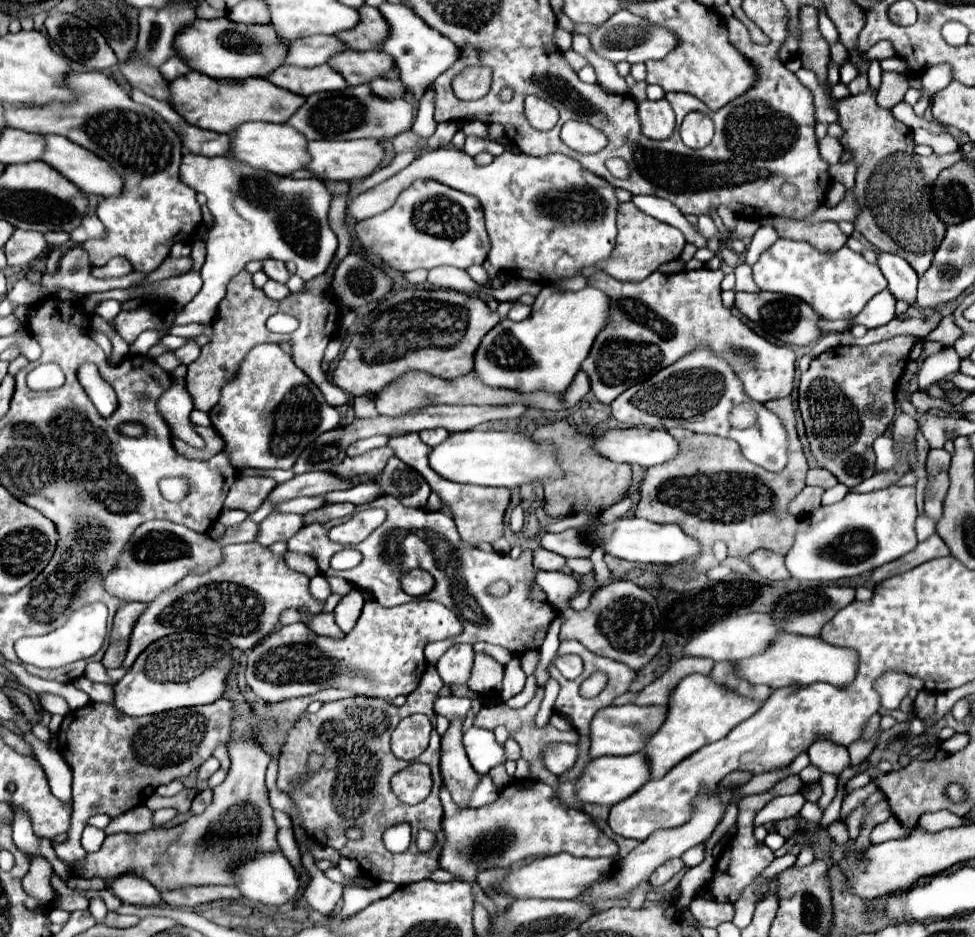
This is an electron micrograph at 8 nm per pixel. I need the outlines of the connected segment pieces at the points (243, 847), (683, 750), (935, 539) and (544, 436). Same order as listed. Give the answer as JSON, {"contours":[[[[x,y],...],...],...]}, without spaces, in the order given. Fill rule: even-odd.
{"contours":[[[[234,659],[232,671],[228,673],[228,683],[222,695],[222,699],[236,703],[236,715],[232,717],[232,739],[226,743],[232,765],[224,783],[214,789],[214,801],[210,803],[210,807],[202,815],[190,817],[186,823],[172,829],[150,829],[146,833],[136,833],[136,835],[132,833],[108,835],[100,851],[86,855],[86,861],[82,867],[84,877],[90,875],[90,877],[114,879],[122,873],[134,873],[148,880],[152,885],[156,885],[158,889],[176,889],[176,887],[188,887],[188,885],[234,885],[234,879],[228,873],[230,865],[234,865],[242,857],[248,857],[252,851],[278,851],[276,823],[272,817],[272,807],[268,805],[266,785],[264,785],[264,775],[270,763],[270,755],[266,755],[260,743],[256,743],[256,739],[248,735],[248,723],[252,723],[252,719],[248,719],[248,707],[238,689],[238,681],[236,681],[238,667],[240,663],[238,659]]],[[[688,675],[676,685],[676,689],[670,695],[668,701],[668,719],[662,723],[662,727],[652,735],[652,739],[644,745],[642,753],[648,759],[648,767],[652,771],[652,779],[662,779],[680,759],[692,755],[700,747],[714,743],[722,737],[726,737],[736,725],[740,725],[744,719],[752,717],[760,709],[762,701],[756,699],[744,699],[736,693],[728,691],[726,687],[716,685],[706,675]]],[[[932,535],[928,537],[926,541],[918,543],[914,551],[906,553],[904,557],[888,563],[888,565],[882,565],[878,569],[874,569],[872,573],[872,585],[876,585],[878,581],[884,581],[886,577],[892,577],[892,575],[900,575],[904,571],[910,571],[912,567],[918,567],[920,563],[926,563],[930,559],[936,559],[936,557],[946,557],[950,555],[950,549],[946,547],[946,543],[938,537],[938,535]]],[[[552,421],[546,425],[540,425],[532,439],[536,443],[552,443],[556,447],[556,461],[560,463],[560,469],[564,471],[564,477],[560,479],[540,479],[544,487],[544,499],[546,499],[546,513],[550,517],[566,517],[576,511],[592,511],[598,513],[606,507],[614,505],[624,491],[630,485],[632,471],[630,465],[618,465],[604,457],[600,457],[592,449],[592,437],[588,433],[578,433],[576,427],[572,427],[568,421]],[[624,479],[624,485],[622,485]]]]}

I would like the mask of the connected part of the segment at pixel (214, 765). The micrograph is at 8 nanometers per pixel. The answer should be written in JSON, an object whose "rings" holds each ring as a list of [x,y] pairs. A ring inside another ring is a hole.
{"rings":[[[210,757],[208,761],[204,761],[202,763],[202,767],[198,769],[198,773],[196,773],[197,780],[207,780],[216,769],[220,767],[220,763],[218,763],[218,759],[214,759],[214,757]]]}

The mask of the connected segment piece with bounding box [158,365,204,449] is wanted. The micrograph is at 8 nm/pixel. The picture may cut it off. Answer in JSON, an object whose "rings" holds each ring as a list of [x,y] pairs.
{"rings":[[[180,365],[172,371],[174,385],[158,399],[158,411],[168,421],[172,435],[176,439],[182,439],[184,443],[200,449],[204,445],[202,437],[194,431],[194,425],[190,421],[190,413],[194,409],[192,397],[186,391],[186,365]]]}

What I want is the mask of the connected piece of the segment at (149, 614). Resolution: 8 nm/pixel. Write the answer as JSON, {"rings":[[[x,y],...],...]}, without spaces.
{"rings":[[[260,543],[228,545],[224,547],[224,559],[216,567],[180,579],[180,583],[168,587],[168,591],[162,591],[162,595],[146,605],[132,629],[122,667],[132,667],[136,657],[156,639],[180,631],[216,635],[226,639],[234,649],[252,649],[278,627],[278,617],[284,609],[308,607],[312,613],[322,611],[324,603],[312,599],[308,581],[306,575],[286,565],[284,555],[276,555]]]}

